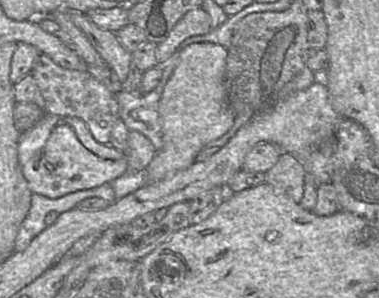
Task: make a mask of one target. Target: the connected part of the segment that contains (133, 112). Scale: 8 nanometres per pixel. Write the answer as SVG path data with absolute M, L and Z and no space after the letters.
M179 49L168 58L166 67L162 67L162 78L156 90L141 93L135 90L122 90L116 94L119 105L119 117L129 131L137 131L146 136L159 150L163 146L162 125L158 112L159 100L166 83L178 65Z

